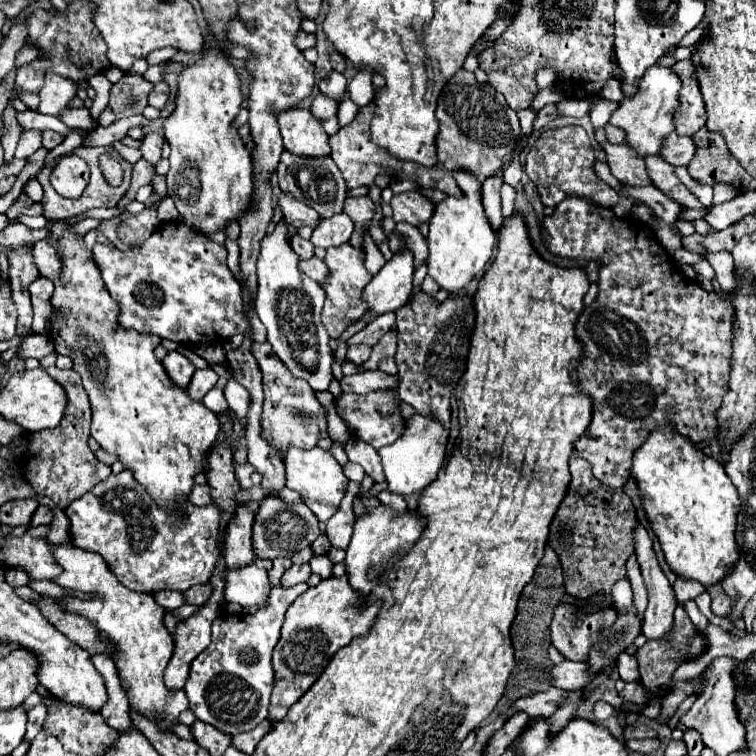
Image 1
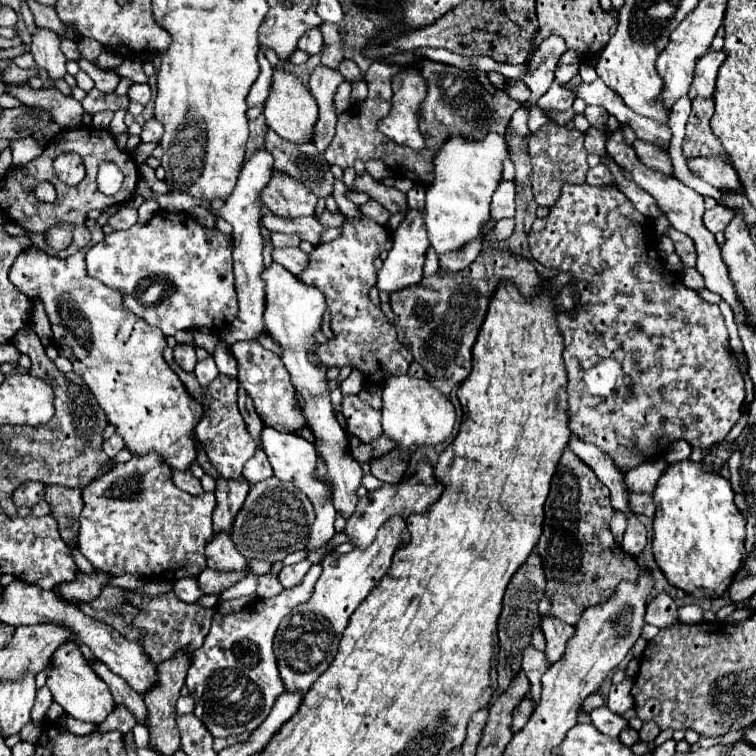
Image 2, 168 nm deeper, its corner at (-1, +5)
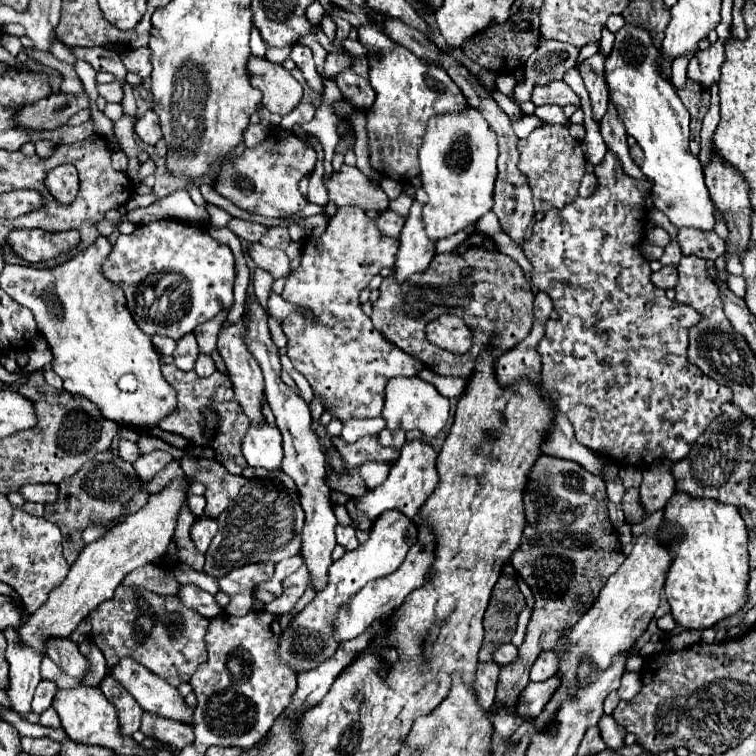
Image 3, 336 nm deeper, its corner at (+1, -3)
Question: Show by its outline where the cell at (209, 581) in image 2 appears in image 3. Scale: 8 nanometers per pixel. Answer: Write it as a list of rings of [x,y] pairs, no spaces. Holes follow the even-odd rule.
[[[273,561],[251,563],[233,569],[225,577],[219,579],[219,587],[223,593],[231,597],[231,603],[225,607],[229,615],[245,615],[251,611],[253,603],[253,587],[267,581],[275,571]]]

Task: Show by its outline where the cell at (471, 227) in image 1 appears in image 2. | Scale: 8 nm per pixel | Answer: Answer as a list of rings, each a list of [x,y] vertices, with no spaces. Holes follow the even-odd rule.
[[[487,133],[483,141],[449,139],[435,155],[435,181],[425,197],[425,225],[429,243],[437,255],[457,253],[467,243],[483,239],[483,227],[491,219],[491,195],[501,181],[501,161],[505,157],[505,137]]]

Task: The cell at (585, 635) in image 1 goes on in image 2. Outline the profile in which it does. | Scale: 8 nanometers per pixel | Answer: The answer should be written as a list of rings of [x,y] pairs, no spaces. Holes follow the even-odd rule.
[[[541,617],[541,631],[547,639],[547,649],[545,649],[545,655],[551,663],[559,661],[565,653],[565,645],[567,641],[573,637],[573,631],[575,627],[573,625],[567,625],[555,617]]]

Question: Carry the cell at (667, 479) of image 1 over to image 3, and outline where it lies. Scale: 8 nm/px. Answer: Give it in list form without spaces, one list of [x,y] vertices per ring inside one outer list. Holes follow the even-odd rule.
[[[677,493],[677,495],[673,495],[671,501],[665,505],[663,519],[665,519],[665,525],[663,525],[665,537],[667,537],[667,539],[669,539],[669,537],[679,537],[679,541],[673,543],[673,565],[671,565],[671,569],[669,569],[669,573],[667,573],[667,581],[665,581],[665,595],[667,595],[667,601],[669,601],[669,605],[671,605],[671,615],[673,615],[673,619],[675,619],[675,623],[681,625],[681,627],[685,627],[685,629],[709,629],[709,627],[717,625],[719,621],[735,615],[741,607],[745,607],[747,601],[749,601],[749,595],[747,595],[747,583],[749,583],[749,553],[747,553],[747,527],[745,527],[745,521],[741,519],[739,511],[737,511],[735,507],[731,507],[731,505],[723,505],[723,503],[707,501],[707,499],[699,501],[699,499],[687,497],[687,493],[685,493],[685,495],[679,495],[679,493]]]

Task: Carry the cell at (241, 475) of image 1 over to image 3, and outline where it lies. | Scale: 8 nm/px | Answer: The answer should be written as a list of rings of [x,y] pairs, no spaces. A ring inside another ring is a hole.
[[[161,363],[161,373],[171,383],[171,387],[177,391],[177,409],[173,411],[173,415],[163,417],[159,421],[159,427],[163,431],[183,435],[193,445],[207,445],[207,439],[201,437],[203,435],[203,429],[201,429],[203,427],[203,409],[205,407],[215,409],[219,413],[219,417],[221,417],[221,427],[217,431],[217,435],[211,439],[211,447],[215,447],[215,451],[217,451],[215,459],[229,473],[233,473],[233,475],[241,473],[247,467],[247,463],[243,461],[243,453],[241,453],[239,445],[241,445],[243,433],[249,427],[249,417],[243,413],[239,401],[235,399],[233,389],[231,389],[231,381],[219,371],[213,373],[211,377],[197,377],[195,371],[181,371],[175,365],[165,365],[165,363]]]

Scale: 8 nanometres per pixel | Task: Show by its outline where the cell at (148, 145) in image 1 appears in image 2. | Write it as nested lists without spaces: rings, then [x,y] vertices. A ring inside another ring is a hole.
[[[151,119],[143,125],[143,131],[141,131],[141,141],[153,141],[153,143],[159,143],[163,137],[163,125],[157,121],[157,119]]]

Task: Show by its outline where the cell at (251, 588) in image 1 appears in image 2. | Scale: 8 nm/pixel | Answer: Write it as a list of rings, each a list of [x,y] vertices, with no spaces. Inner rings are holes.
[[[227,533],[213,537],[213,541],[209,543],[209,549],[205,549],[205,557],[207,557],[207,565],[215,571],[245,573],[249,569],[247,559],[237,551],[235,543]]]

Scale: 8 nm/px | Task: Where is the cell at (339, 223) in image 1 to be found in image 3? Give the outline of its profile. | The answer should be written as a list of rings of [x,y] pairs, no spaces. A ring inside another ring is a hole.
[[[231,219],[227,223],[227,229],[231,229],[239,239],[245,239],[249,243],[255,243],[261,239],[263,231],[265,231],[265,225],[259,225],[259,223],[251,223],[251,221],[243,221],[243,219]]]

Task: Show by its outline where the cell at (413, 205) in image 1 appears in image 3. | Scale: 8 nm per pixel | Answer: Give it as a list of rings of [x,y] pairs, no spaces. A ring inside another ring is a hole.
[[[341,165],[339,171],[333,171],[331,177],[323,179],[323,185],[329,193],[329,203],[343,207],[343,205],[357,205],[363,211],[369,209],[387,209],[389,199],[377,185],[371,185],[369,179],[351,165]]]

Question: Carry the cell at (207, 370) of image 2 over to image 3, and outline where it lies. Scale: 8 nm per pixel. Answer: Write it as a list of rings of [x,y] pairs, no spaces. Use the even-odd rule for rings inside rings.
[[[199,355],[197,357],[197,363],[195,363],[195,371],[199,373],[199,377],[209,377],[215,373],[215,365],[213,365],[213,359],[209,355]]]

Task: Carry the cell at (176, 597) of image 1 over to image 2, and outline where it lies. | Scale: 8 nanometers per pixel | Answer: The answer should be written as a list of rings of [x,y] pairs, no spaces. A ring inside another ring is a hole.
[[[193,579],[193,581],[175,581],[173,583],[173,593],[181,599],[181,601],[185,601],[185,603],[195,603],[203,593],[199,591],[199,585],[197,585],[197,581]]]

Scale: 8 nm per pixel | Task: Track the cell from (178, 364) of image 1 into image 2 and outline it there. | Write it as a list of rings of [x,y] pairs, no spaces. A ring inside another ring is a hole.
[[[183,343],[183,345],[177,345],[173,349],[173,357],[175,357],[175,363],[183,369],[183,371],[193,371],[195,369],[195,345],[189,345],[189,343]]]

